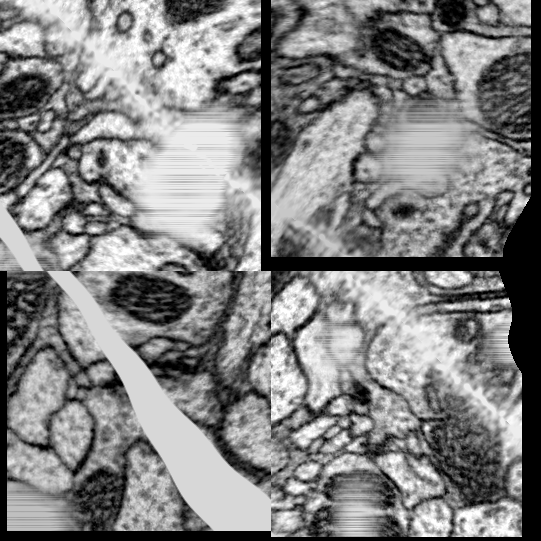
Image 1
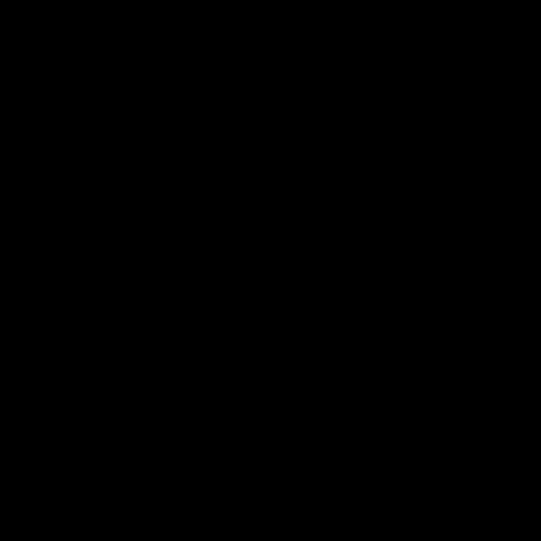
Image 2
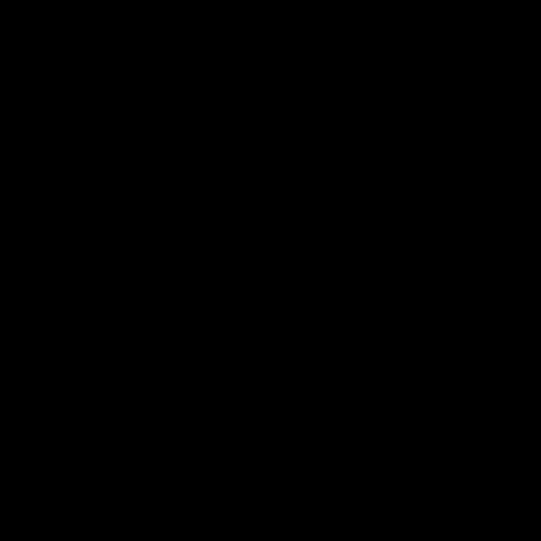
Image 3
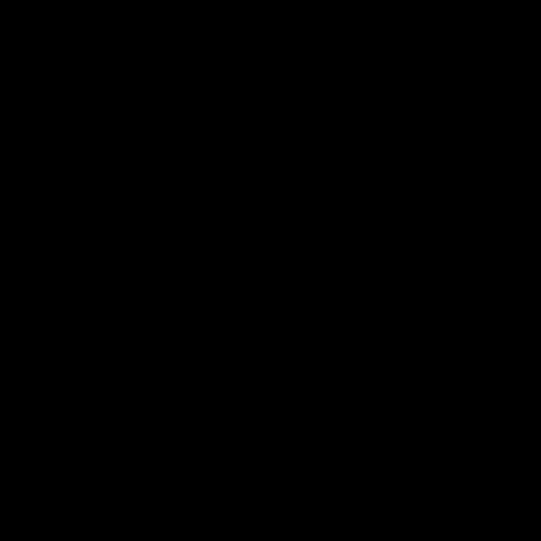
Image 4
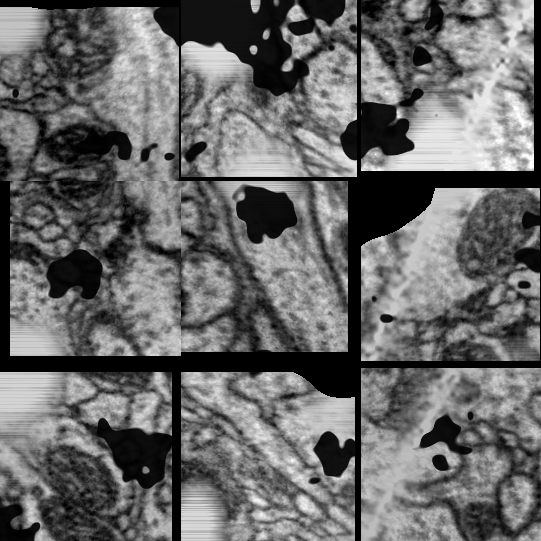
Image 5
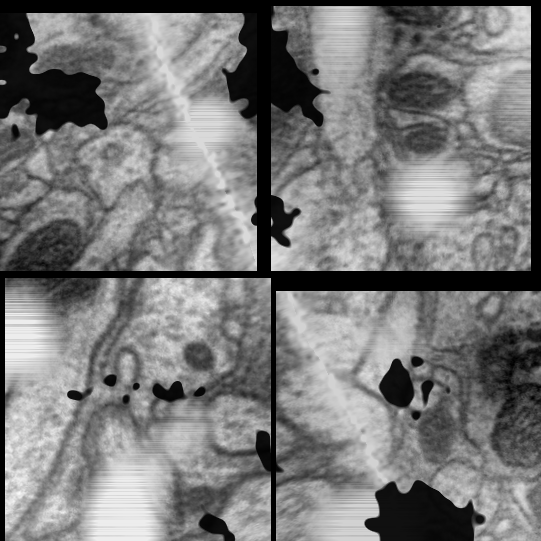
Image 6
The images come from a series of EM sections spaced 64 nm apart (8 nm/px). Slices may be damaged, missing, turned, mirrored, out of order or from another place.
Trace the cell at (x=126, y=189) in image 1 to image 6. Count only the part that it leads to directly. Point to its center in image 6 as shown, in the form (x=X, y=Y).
(x=107, y=177)

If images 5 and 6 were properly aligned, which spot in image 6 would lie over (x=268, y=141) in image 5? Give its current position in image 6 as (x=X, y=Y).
(x=434, y=479)

